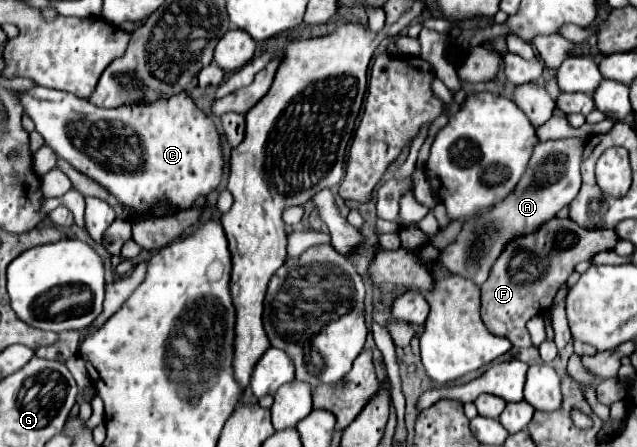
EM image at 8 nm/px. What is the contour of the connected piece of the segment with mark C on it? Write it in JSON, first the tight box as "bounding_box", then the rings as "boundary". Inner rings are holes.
{"bounding_box":[19,87,225,223],"boundary":[[[47,87],[29,89],[19,97],[25,113],[35,121],[35,129],[43,135],[45,143],[57,153],[57,157],[65,159],[79,173],[87,175],[111,193],[131,213],[131,223],[139,217],[151,215],[161,205],[171,213],[187,211],[199,197],[209,195],[221,183],[225,159],[219,129],[213,117],[201,111],[187,93],[177,93],[169,99],[159,97],[153,103],[121,105],[115,109],[101,109],[91,105],[87,99]]]}

